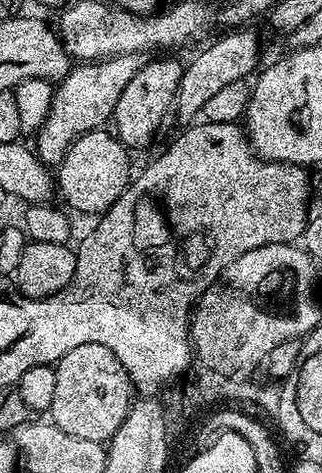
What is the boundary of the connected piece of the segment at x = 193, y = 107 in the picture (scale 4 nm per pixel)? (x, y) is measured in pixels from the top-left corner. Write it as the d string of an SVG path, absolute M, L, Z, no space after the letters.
M244 26L239 30L225 31L228 32L225 36L220 36L213 44L206 45L192 61L184 64L184 73L178 82L174 105L175 115L188 120L184 122L195 121L201 115L203 106L218 90L239 79L251 77L257 71L256 63L260 60L260 36L248 28L251 27Z

